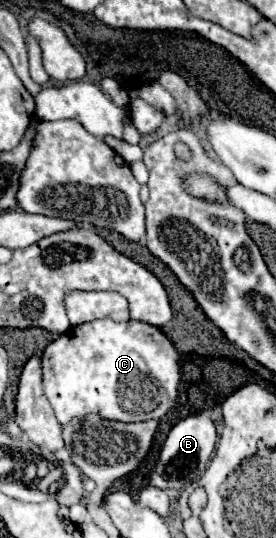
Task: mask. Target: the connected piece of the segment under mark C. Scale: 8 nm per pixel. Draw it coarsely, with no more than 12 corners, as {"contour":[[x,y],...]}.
{"contour":[[92,320],[42,354],[60,424],[160,420],[180,354],[140,320]]}

